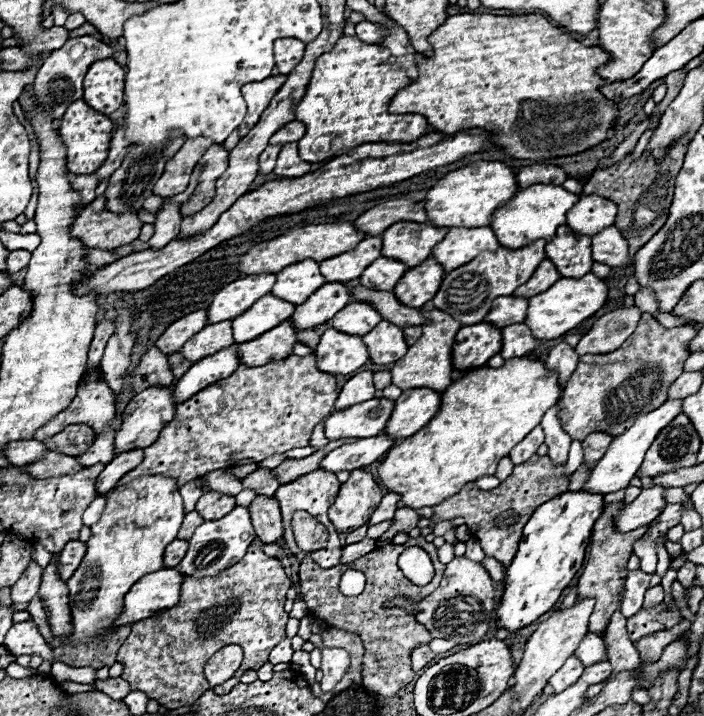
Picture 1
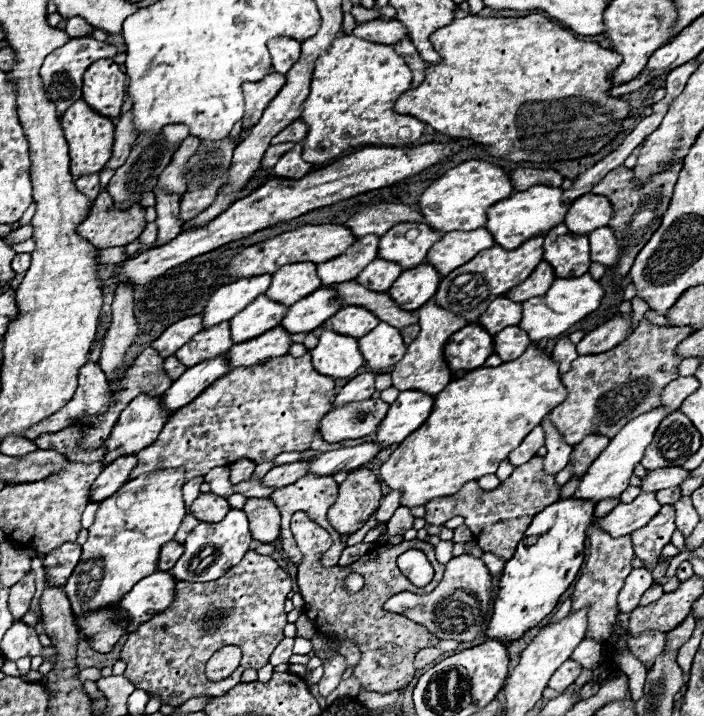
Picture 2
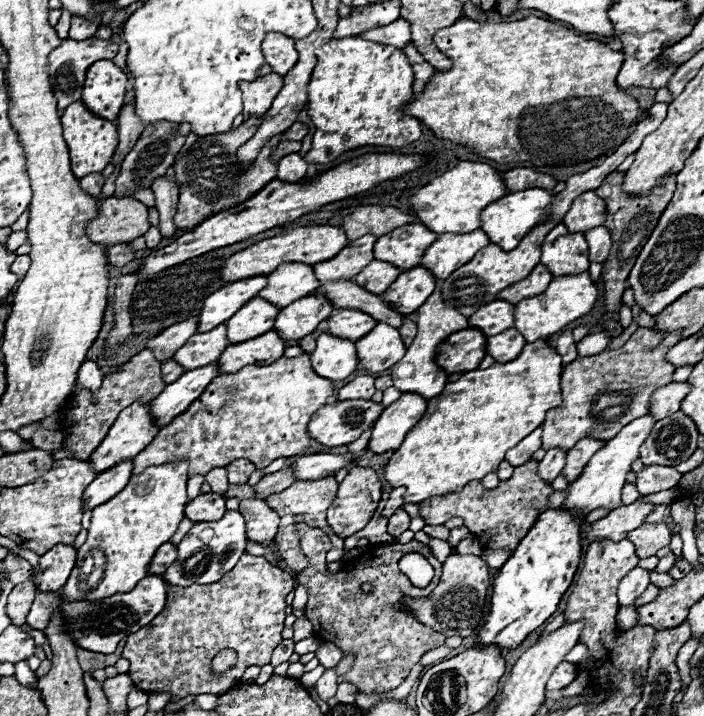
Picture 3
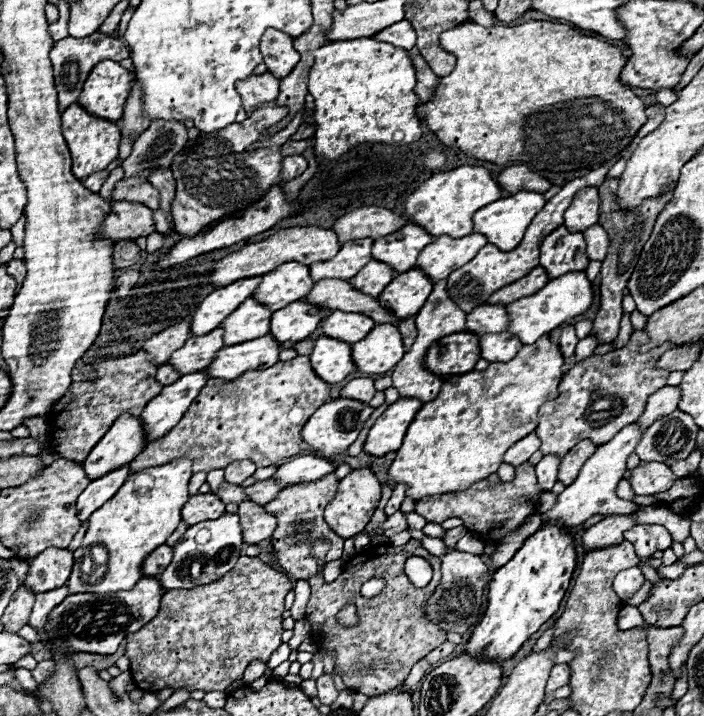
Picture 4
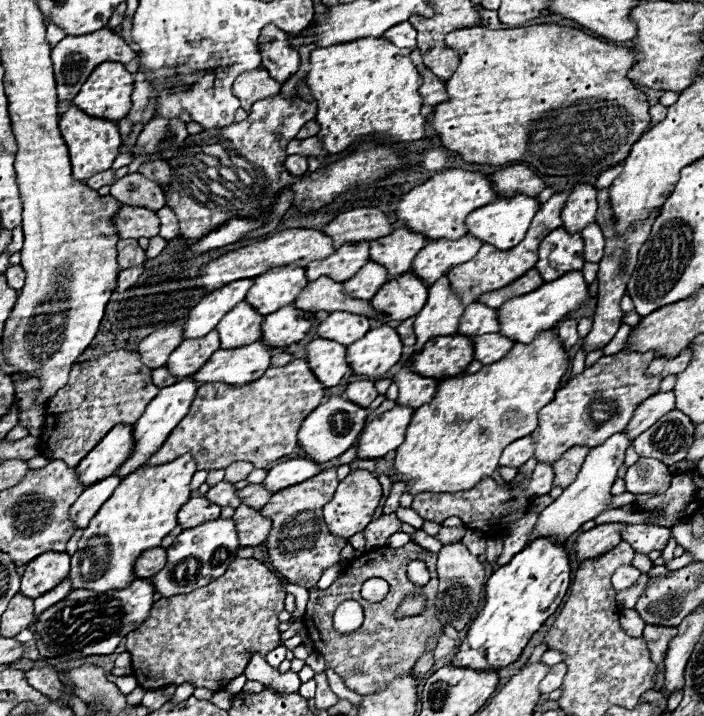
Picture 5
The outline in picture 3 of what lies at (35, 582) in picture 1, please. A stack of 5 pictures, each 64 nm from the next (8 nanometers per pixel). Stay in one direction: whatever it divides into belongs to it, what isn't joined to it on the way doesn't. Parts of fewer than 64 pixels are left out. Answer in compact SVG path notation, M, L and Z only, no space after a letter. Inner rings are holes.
M26 580L18 586L14 586L14 590L8 596L8 606L6 606L6 612L12 618L14 626L24 624L24 618L26 618L30 606L32 606L34 596L36 596L36 586L34 586L32 580Z

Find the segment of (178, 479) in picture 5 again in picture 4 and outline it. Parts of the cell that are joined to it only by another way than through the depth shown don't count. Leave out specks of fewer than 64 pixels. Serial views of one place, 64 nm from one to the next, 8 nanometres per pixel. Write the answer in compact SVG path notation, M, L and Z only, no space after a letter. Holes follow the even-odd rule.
M188 458L172 460L162 466L150 466L140 472L130 474L126 484L120 488L118 494L114 494L104 506L92 512L88 532L82 540L82 546L74 552L74 568L68 578L68 592L70 594L82 594L82 592L94 592L94 594L108 594L118 590L132 590L134 584L144 576L142 574L142 562L166 542L166 538L176 530L176 526L182 522L182 504L188 502L188 480L192 476L192 464ZM92 546L104 546L110 554L108 558L108 570L96 584L88 584L82 580L80 574L80 562L84 554Z

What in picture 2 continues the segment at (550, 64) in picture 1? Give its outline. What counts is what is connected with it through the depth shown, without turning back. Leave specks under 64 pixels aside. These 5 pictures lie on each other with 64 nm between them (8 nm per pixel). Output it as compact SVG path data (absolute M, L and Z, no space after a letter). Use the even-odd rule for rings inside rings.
M540 14L522 18L454 18L448 26L438 28L430 42L440 54L440 62L426 68L424 82L406 90L396 100L394 110L424 120L440 134L468 138L482 144L488 154L512 162L558 162L596 154L624 130L622 120L630 114L628 102L606 94L608 86L612 86L610 72L620 64L620 56L594 42L578 40L572 32Z

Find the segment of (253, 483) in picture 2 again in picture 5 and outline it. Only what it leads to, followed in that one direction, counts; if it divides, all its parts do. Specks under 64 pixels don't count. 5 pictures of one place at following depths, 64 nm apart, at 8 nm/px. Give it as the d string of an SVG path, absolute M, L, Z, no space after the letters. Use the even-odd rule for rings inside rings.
M218 482L214 488L208 490L206 498L212 498L212 502L220 502L220 506L238 506L240 498L238 498L238 490L234 488L234 484L230 482Z

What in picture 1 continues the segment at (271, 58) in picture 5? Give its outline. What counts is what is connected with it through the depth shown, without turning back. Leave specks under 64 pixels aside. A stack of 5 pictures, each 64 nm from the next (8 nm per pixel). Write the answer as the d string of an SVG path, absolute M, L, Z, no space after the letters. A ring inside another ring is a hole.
M280 38L274 42L274 58L280 74L290 74L304 56L306 44L296 42L296 38Z

